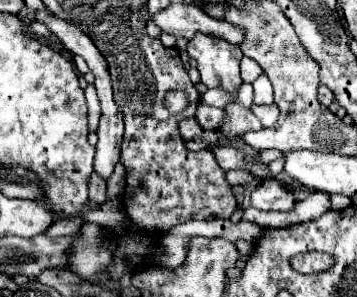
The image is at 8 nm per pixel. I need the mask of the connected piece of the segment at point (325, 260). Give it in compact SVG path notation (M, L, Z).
M307 252L293 258L293 268L301 274L319 274L333 266L333 256L327 252Z

